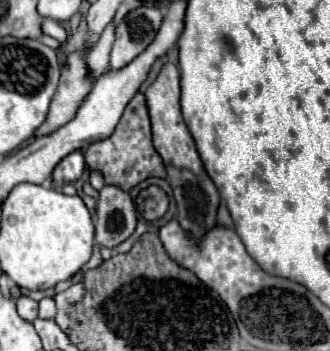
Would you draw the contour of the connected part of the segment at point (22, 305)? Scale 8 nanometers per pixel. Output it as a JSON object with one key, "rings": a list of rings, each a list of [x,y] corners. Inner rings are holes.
{"rings":[[[21,296],[21,298],[17,300],[17,312],[19,312],[19,316],[21,316],[23,320],[33,322],[33,320],[37,318],[37,302],[31,300],[29,296]]]}

